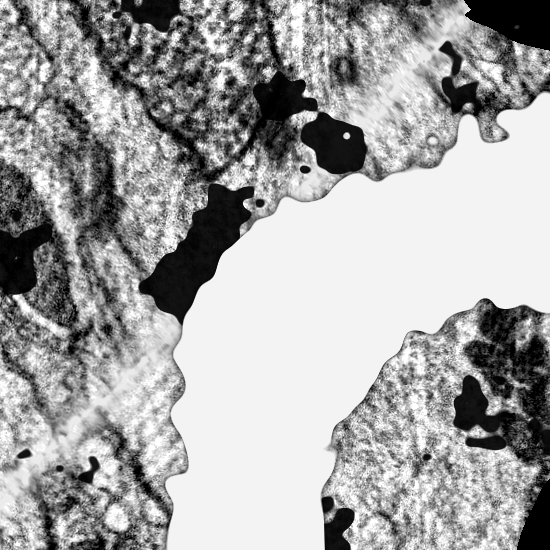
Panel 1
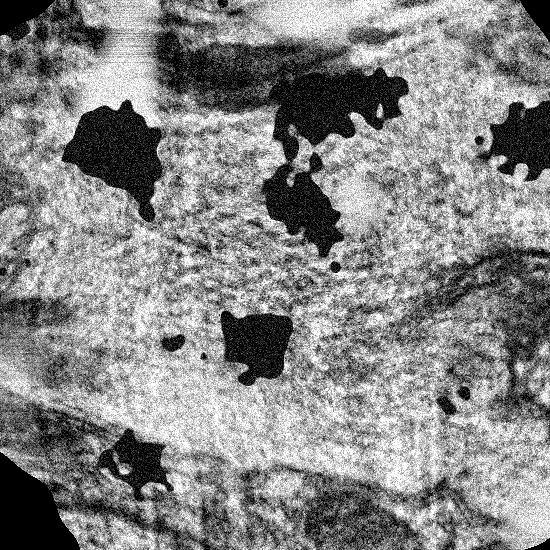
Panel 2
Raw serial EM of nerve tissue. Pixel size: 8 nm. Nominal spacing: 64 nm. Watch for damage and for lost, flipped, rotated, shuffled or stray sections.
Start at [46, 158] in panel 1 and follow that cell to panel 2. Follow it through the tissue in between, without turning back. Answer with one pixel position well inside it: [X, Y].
[358, 541]

